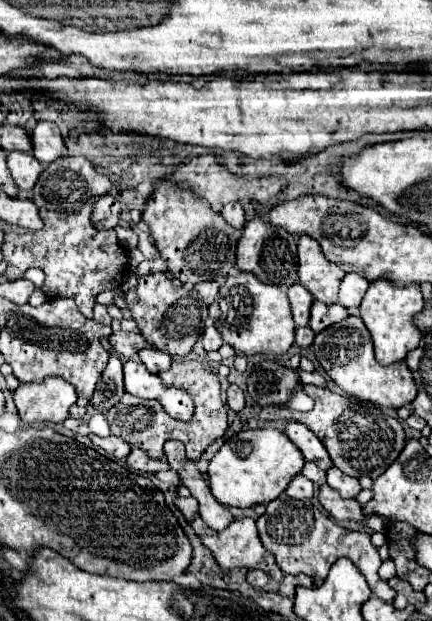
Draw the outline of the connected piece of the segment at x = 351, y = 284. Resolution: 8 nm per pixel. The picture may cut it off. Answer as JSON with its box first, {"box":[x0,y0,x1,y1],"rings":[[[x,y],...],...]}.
{"box":[338,274,368,312],"rings":[[[346,274],[342,284],[340,284],[340,292],[338,292],[338,304],[342,304],[344,308],[348,308],[350,312],[356,312],[356,308],[360,306],[364,292],[368,288],[368,282],[358,276],[358,274]]]}

